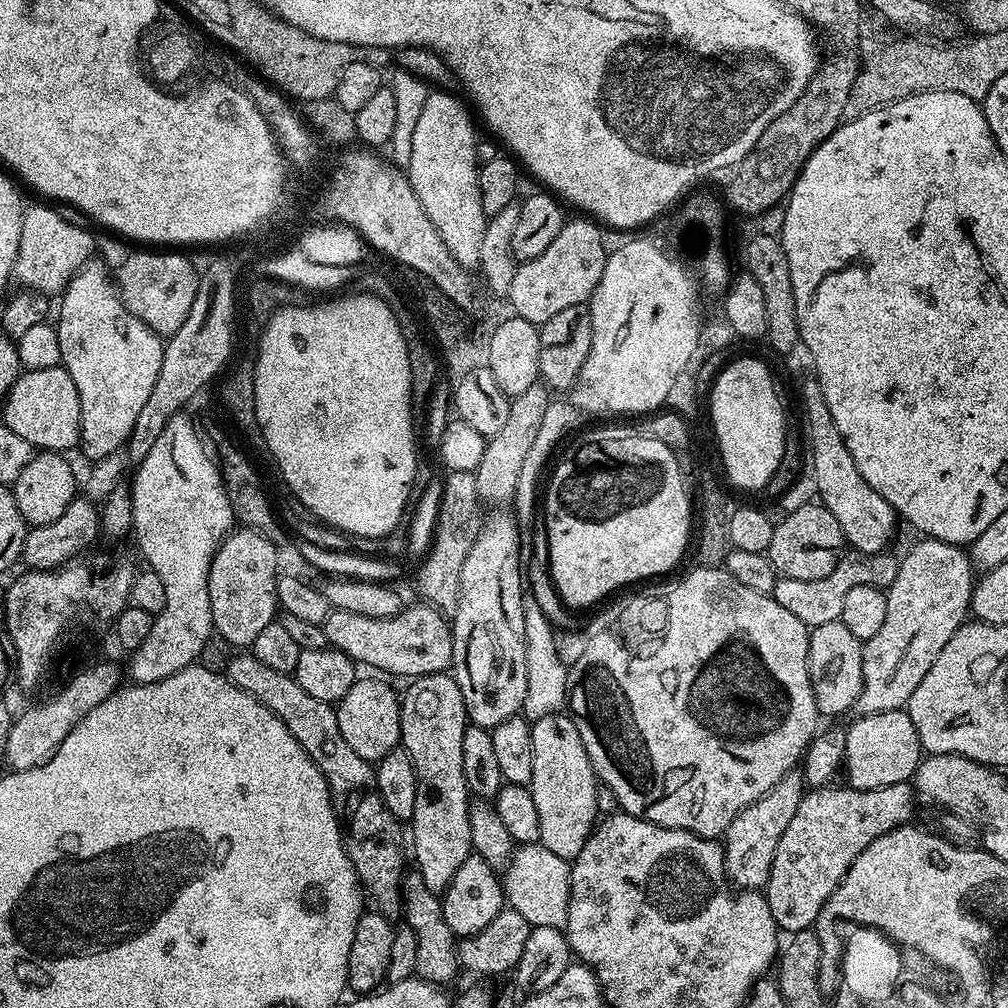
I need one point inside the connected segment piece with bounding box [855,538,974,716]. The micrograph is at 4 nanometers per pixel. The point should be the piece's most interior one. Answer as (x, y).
(929, 600)

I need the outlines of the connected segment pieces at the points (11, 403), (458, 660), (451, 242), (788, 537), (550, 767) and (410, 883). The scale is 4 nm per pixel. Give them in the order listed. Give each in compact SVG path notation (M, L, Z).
M63 366L50 370L24 370L3 397L2 423L10 426L18 438L26 438L33 449L63 453L80 443L80 399L74 378Z
M496 510L488 521L486 519L479 525L479 532L476 541L470 548L470 554L466 557L466 562L462 565L460 596L456 600L454 607L454 615L451 617L450 627L452 630L452 666L451 675L456 677L458 686L462 690L462 698L466 702L466 710L468 711L468 719L471 723L482 726L486 729L497 728L502 722L506 722L506 718L517 715L524 707L524 699L526 698L526 642L524 641L524 602L526 593L524 593L524 580L520 577L520 532L517 521L514 519L513 513L500 512L504 510Z
M429 91L418 122L415 123L406 175L418 202L422 202L422 210L426 210L427 217L437 227L438 234L442 236L450 254L461 263L462 267L472 270L480 263L478 250L482 246L483 236L486 235L489 216L482 210L480 169L476 154L478 135L476 136L476 128L472 125L467 110L464 109L465 101L461 100L455 100L448 92Z
M813 502L802 506L802 510L787 513L783 519L781 524L777 523L773 527L770 546L766 553L777 573L786 578L803 580L826 578L826 574L834 570L846 548L842 526L838 526L838 518L834 518L834 514L830 514L830 510L823 504Z
M571 715L543 716L531 721L531 725L534 774L530 791L534 798L534 807L538 809L539 843L544 844L546 850L550 850L550 854L571 862L580 853L582 846L586 846L588 835L598 823L596 799L594 798L594 790L598 783L596 772L592 769L592 763L586 754L586 746L582 746L582 734L578 734L578 726L573 722Z
M408 870L402 881L402 920L410 929L416 932L418 938L418 962L415 975L421 980L428 980L437 986L448 986L455 978L456 972L461 971L459 960L456 958L457 937L453 936L450 926L446 926L444 905L441 897L431 892L422 882L419 872Z

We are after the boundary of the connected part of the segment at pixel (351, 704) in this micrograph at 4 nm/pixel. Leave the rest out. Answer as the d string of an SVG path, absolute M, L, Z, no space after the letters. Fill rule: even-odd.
M357 679L338 701L336 708L338 730L342 730L342 738L350 742L350 750L354 750L354 754L369 762L379 762L400 744L401 697L387 684L387 679L376 679L380 680Z

